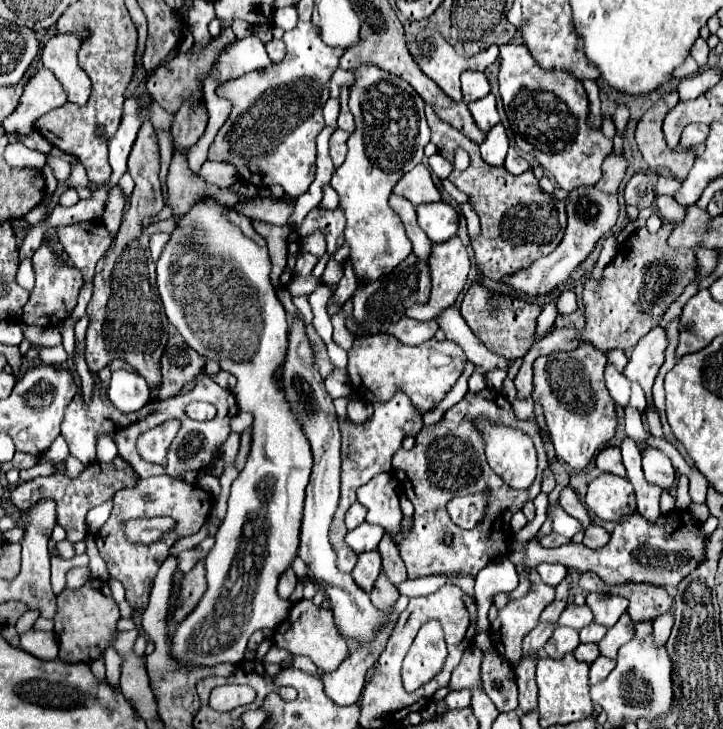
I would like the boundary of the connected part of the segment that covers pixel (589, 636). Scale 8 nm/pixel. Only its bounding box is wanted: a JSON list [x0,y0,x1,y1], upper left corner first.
[580,623,608,643]

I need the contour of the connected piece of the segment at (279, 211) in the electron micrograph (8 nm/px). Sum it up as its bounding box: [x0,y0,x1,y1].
[236,199,292,225]

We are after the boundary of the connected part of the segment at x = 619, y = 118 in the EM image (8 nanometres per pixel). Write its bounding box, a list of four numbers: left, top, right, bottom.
[612,103,629,135]

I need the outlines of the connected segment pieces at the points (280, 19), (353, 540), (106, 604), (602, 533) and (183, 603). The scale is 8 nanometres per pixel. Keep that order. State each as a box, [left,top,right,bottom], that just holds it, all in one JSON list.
[[272,7,298,31],[346,523,384,553],[56,579,120,661],[584,525,610,549],[172,561,206,623]]

